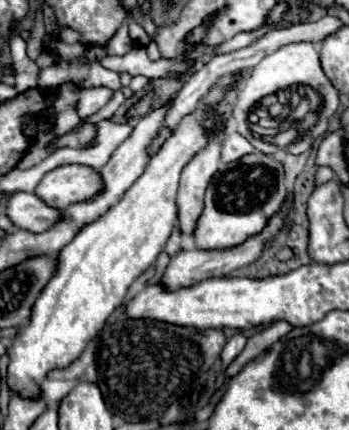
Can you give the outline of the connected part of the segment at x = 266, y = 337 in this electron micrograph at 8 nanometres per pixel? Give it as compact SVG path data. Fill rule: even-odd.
M277 321L277 323L271 323L269 327L265 327L263 331L259 331L259 333L255 333L253 337L249 337L249 341L247 341L247 347L245 347L245 351L229 365L229 369L227 369L227 375L225 375L225 383L227 383L227 379L229 377L233 377L247 361L251 361L251 359L255 359L257 355L261 355L261 353L265 353L277 339L281 339L283 335L287 335L289 331L293 329L293 325L291 323L285 323L285 321Z

